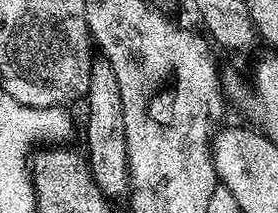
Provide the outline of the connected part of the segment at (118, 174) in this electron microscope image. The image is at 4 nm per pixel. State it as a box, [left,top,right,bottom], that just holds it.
[84,61,130,197]

